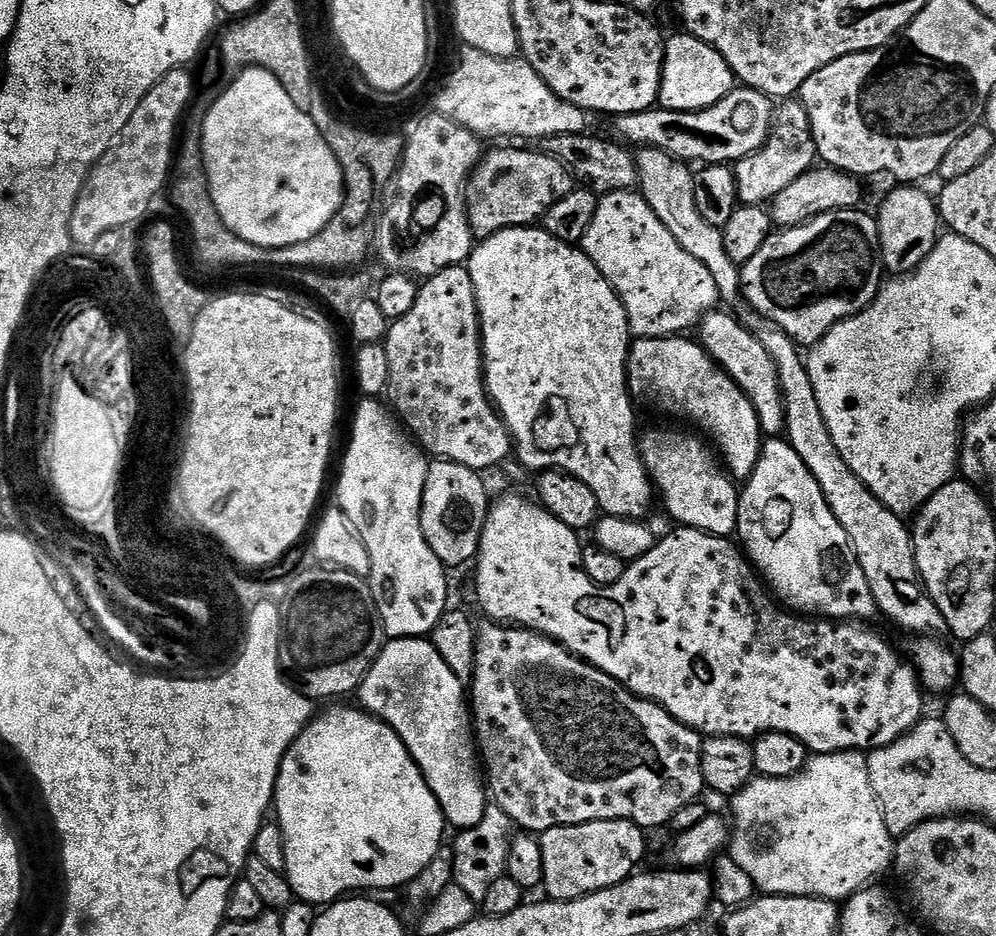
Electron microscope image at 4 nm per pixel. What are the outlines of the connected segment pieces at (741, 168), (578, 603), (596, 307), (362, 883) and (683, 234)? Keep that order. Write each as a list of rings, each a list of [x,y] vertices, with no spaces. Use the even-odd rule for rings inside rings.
[[[784,102],[775,109],[772,128],[768,131],[766,142],[754,154],[735,161],[736,185],[741,205],[771,205],[781,190],[786,190],[790,182],[802,178],[817,163],[814,130],[810,124],[810,114],[806,114],[803,104]]]
[[[504,496],[493,503],[488,510],[488,517],[482,530],[480,551],[476,553],[476,600],[487,619],[505,626],[519,626],[529,632],[538,632],[541,636],[549,636],[557,644],[567,648],[574,656],[602,669],[610,678],[614,678],[623,688],[628,688],[636,696],[644,700],[652,700],[685,724],[687,728],[695,728],[705,737],[739,736],[755,738],[761,732],[785,732],[797,736],[803,744],[807,744],[809,753],[851,752],[853,750],[871,750],[884,748],[890,742],[902,738],[914,725],[920,723],[924,712],[925,689],[922,687],[916,669],[907,659],[904,660],[892,649],[888,640],[883,640],[874,629],[868,628],[864,622],[833,622],[827,618],[801,618],[791,611],[785,610],[770,595],[769,589],[762,583],[755,567],[747,555],[731,539],[712,536],[697,528],[673,527],[669,536],[661,535],[646,555],[631,561],[625,567],[622,578],[614,588],[600,588],[584,572],[582,543],[577,529],[558,522],[539,503],[527,500],[524,496]]]
[[[525,226],[523,228],[503,228],[501,232],[495,232],[493,236],[485,236],[473,247],[471,256],[466,261],[466,267],[470,278],[474,282],[474,294],[478,302],[478,314],[480,315],[480,338],[484,346],[484,387],[488,389],[488,398],[492,401],[500,417],[504,419],[504,425],[508,427],[508,433],[512,435],[514,445],[514,456],[517,461],[532,460],[532,464],[536,470],[559,470],[567,472],[568,475],[578,478],[582,482],[586,482],[586,486],[590,486],[590,490],[594,490],[594,498],[598,498],[601,513],[617,516],[618,518],[626,518],[627,520],[644,520],[647,512],[652,508],[652,496],[654,500],[654,485],[648,471],[644,465],[644,459],[640,456],[640,446],[638,443],[638,432],[636,436],[636,412],[632,409],[634,403],[633,397],[628,391],[628,349],[630,341],[633,339],[632,327],[628,324],[628,315],[624,309],[624,303],[620,301],[620,296],[612,287],[610,282],[606,282],[606,278],[602,278],[602,274],[598,270],[598,266],[594,266],[594,262],[590,262],[590,258],[585,254],[583,247],[573,246],[562,242],[558,238],[554,238],[554,234],[547,232],[542,226]]]
[[[332,708],[315,717],[312,723],[304,727],[304,733],[288,748],[288,753],[280,763],[280,773],[276,779],[276,795],[274,797],[274,820],[279,824],[284,835],[286,850],[286,866],[284,872],[292,887],[293,897],[297,901],[313,906],[327,906],[349,894],[356,894],[359,888],[400,888],[403,889],[440,853],[444,840],[446,821],[444,812],[438,806],[424,773],[414,762],[414,758],[406,750],[402,738],[390,725],[377,720],[370,712],[353,708]]]
[[[641,147],[636,157],[636,169],[639,170],[638,186],[642,197],[658,214],[662,226],[674,234],[678,246],[690,254],[690,258],[697,265],[700,264],[708,271],[708,276],[712,279],[712,284],[716,287],[716,292],[729,304],[729,309],[736,308],[739,304],[745,303],[744,293],[740,287],[741,265],[736,264],[726,254],[726,242],[721,229],[710,226],[706,218],[702,218],[701,211],[698,210],[698,202],[694,202],[694,172],[685,161],[676,160],[670,154],[666,154],[657,148]]]

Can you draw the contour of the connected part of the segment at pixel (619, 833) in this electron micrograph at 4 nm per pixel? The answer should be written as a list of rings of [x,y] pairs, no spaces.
[[[595,820],[539,833],[544,867],[543,891],[554,900],[573,900],[627,880],[641,867],[645,829],[629,820]]]

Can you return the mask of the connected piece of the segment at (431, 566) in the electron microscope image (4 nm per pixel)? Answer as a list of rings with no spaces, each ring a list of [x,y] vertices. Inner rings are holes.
[[[364,398],[361,399],[361,404],[356,408],[356,417],[352,420],[352,441],[348,444],[348,453],[344,456],[344,469],[340,472],[340,500],[338,500],[338,507],[341,508],[345,514],[348,516],[349,522],[351,522],[354,527],[356,527],[357,532],[359,532],[360,537],[364,540],[364,545],[366,546],[366,550],[370,554],[370,570],[372,571],[369,576],[367,576],[368,585],[372,587],[372,597],[374,598],[374,602],[376,603],[376,613],[380,615],[380,621],[384,623],[384,634],[385,637],[388,638],[424,638],[427,637],[432,631],[435,629],[436,624],[439,620],[444,616],[446,609],[449,607],[448,603],[448,576],[449,573],[446,571],[446,566],[440,559],[438,558],[438,554],[434,554],[434,550],[430,550],[430,542],[426,542],[426,538],[422,534],[422,522],[420,521],[420,507],[422,506],[422,494],[424,493],[424,483],[426,482],[426,474],[428,473],[428,465],[430,463],[429,457],[425,455],[422,451],[419,444],[416,443],[415,439],[401,425],[398,423],[397,417],[393,415],[391,411],[387,407],[386,409],[380,405],[381,401],[376,398]]]

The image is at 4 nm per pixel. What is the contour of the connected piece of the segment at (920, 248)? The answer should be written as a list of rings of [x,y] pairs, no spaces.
[[[896,186],[875,213],[880,253],[885,269],[892,274],[907,274],[915,270],[934,250],[942,235],[942,221],[937,201],[932,200],[920,186]]]

